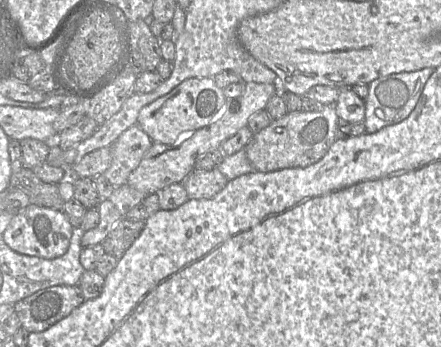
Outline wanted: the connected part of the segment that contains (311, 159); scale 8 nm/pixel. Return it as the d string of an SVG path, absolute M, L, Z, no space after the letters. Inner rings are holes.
M324 105L321 111L294 111L273 120L266 128L254 134L243 148L253 171L270 172L316 163L325 156L336 140L338 119L334 105Z

